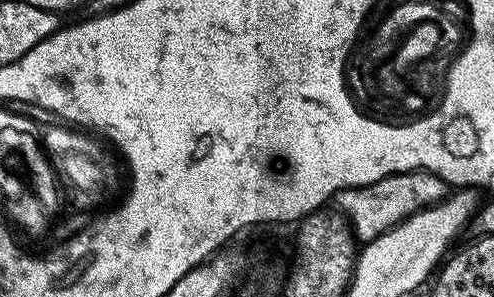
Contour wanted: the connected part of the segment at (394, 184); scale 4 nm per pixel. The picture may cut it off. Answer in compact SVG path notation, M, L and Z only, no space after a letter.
M408 171L398 175L389 175L386 179L381 179L371 185L339 191L335 196L335 207L349 222L354 236L362 244L367 244L383 232L390 231L404 219L410 219L415 212L441 202L446 195L447 184L439 176L432 175L429 171Z

